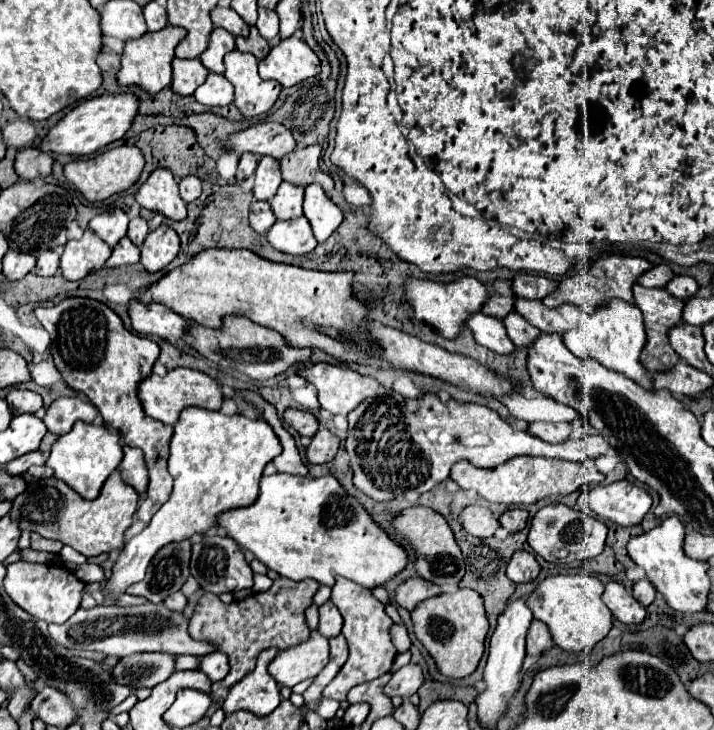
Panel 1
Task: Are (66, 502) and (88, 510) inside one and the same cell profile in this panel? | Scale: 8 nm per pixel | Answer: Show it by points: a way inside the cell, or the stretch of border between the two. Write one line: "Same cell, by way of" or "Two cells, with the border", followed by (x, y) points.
Same cell, by way of (77, 508)

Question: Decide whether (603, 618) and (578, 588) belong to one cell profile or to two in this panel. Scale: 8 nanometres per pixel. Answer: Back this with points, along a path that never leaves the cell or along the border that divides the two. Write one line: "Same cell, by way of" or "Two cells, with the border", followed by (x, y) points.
Same cell, by way of (582, 609)

